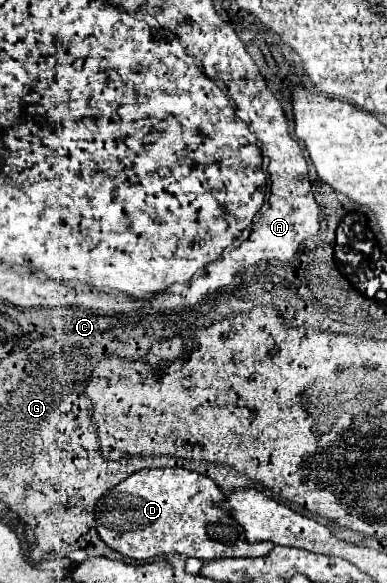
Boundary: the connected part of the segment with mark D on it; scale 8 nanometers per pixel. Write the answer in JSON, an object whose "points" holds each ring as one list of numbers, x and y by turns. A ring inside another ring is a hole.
{"points":[[154,468,154,470,140,470,118,486,114,486,104,498,102,504,96,506,96,530,100,538,122,556,134,560,150,560,162,554,184,554,188,558,198,558,204,562,218,560,218,558,256,558,264,556,272,550,272,542,248,544,244,538,244,530,232,518,232,514,216,504,224,502,224,494,214,480,202,476,198,472,190,472,184,468]]}

